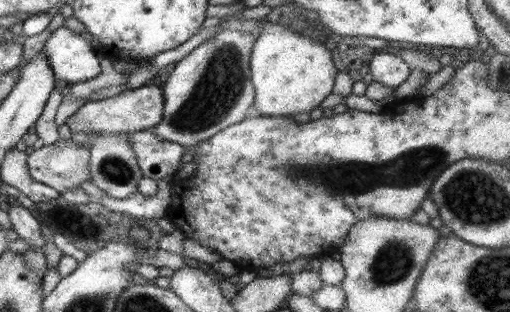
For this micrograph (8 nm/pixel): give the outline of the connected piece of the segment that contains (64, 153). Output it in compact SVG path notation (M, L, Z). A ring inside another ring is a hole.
M71 140L41 146L27 157L27 172L39 184L47 185L61 195L89 180L89 147Z

